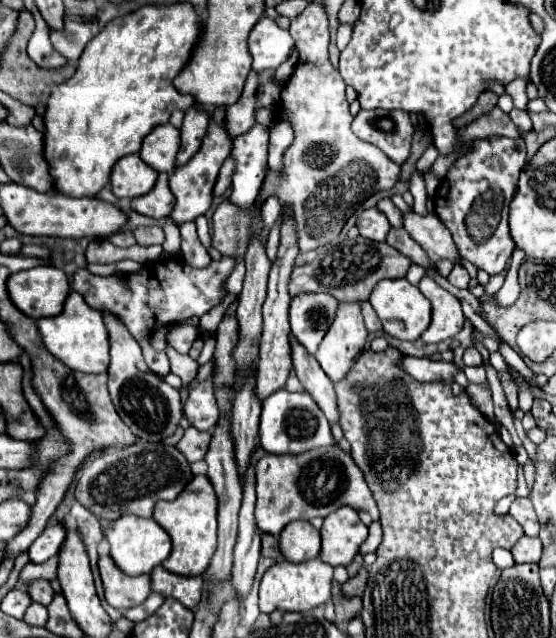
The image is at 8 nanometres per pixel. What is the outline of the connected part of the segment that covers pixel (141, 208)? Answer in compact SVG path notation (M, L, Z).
M160 173L156 185L152 187L152 191L148 191L142 197L132 199L130 207L136 213L152 217L152 219L168 217L172 207L174 207L174 195L172 195L172 191L168 187L168 173Z

